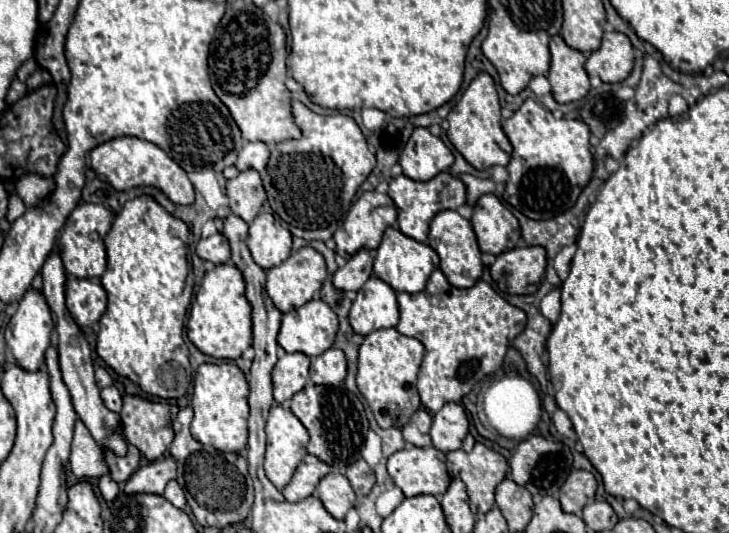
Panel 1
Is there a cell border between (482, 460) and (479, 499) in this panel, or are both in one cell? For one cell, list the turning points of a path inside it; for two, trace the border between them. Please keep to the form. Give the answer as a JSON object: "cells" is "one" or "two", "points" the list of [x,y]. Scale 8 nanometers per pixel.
{"cells":"one","points":[[478,496]]}

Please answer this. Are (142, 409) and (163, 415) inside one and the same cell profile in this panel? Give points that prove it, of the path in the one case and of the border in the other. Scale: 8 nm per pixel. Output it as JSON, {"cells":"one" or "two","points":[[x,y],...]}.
{"cells":"one","points":[[162,420]]}

